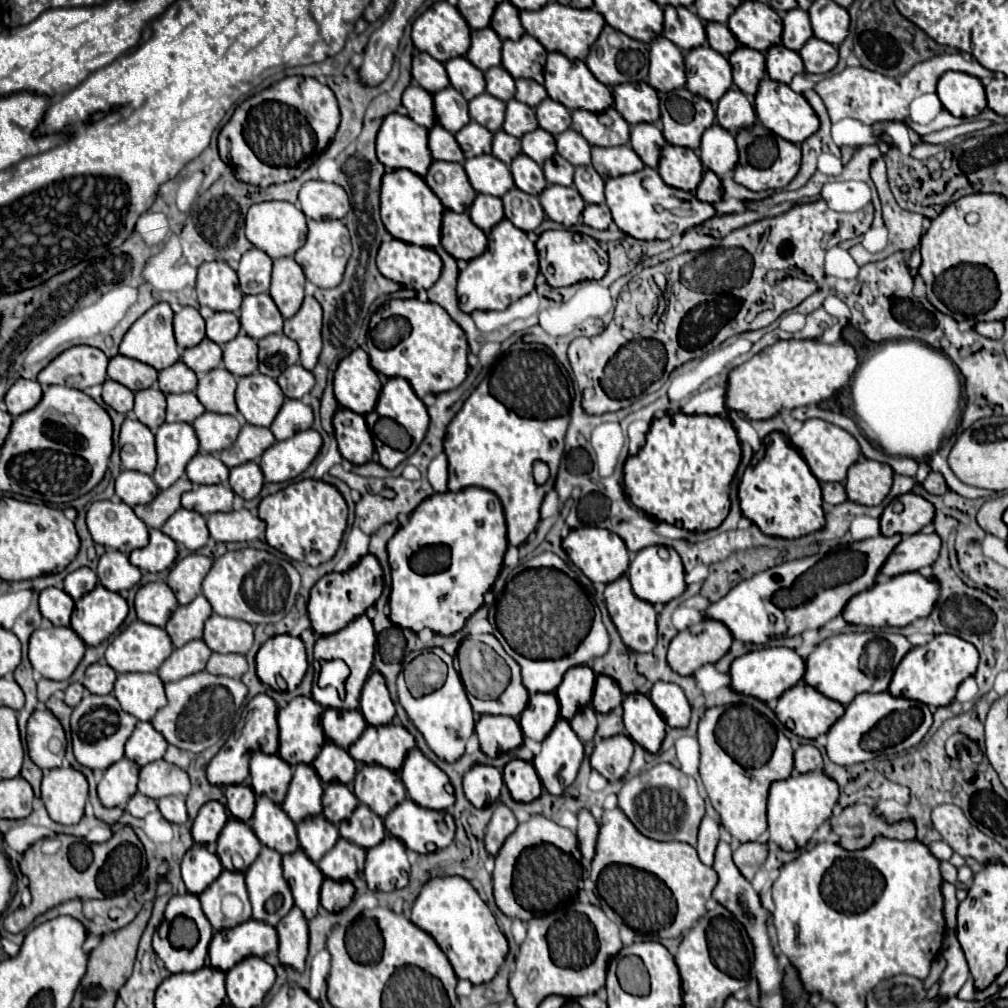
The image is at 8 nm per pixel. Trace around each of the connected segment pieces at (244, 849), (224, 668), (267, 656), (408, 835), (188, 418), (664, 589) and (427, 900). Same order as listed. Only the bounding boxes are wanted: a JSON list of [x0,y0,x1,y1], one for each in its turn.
[[216,818,262,870],[206,654,248,678],[256,634,308,690],[384,798,454,854],[166,392,206,424],[626,546,686,604],[412,876,508,984]]

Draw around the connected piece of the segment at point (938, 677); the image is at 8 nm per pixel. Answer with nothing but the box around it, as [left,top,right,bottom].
[888,634,978,706]

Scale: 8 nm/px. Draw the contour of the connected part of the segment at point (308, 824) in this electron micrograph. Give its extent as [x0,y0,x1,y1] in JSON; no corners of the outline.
[298,816,338,862]

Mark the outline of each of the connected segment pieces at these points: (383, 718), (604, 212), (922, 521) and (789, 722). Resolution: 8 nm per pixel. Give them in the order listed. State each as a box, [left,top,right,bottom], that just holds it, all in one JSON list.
[[360,672,396,726],[582,204,612,230],[880,492,934,536],[774,682,844,738]]

